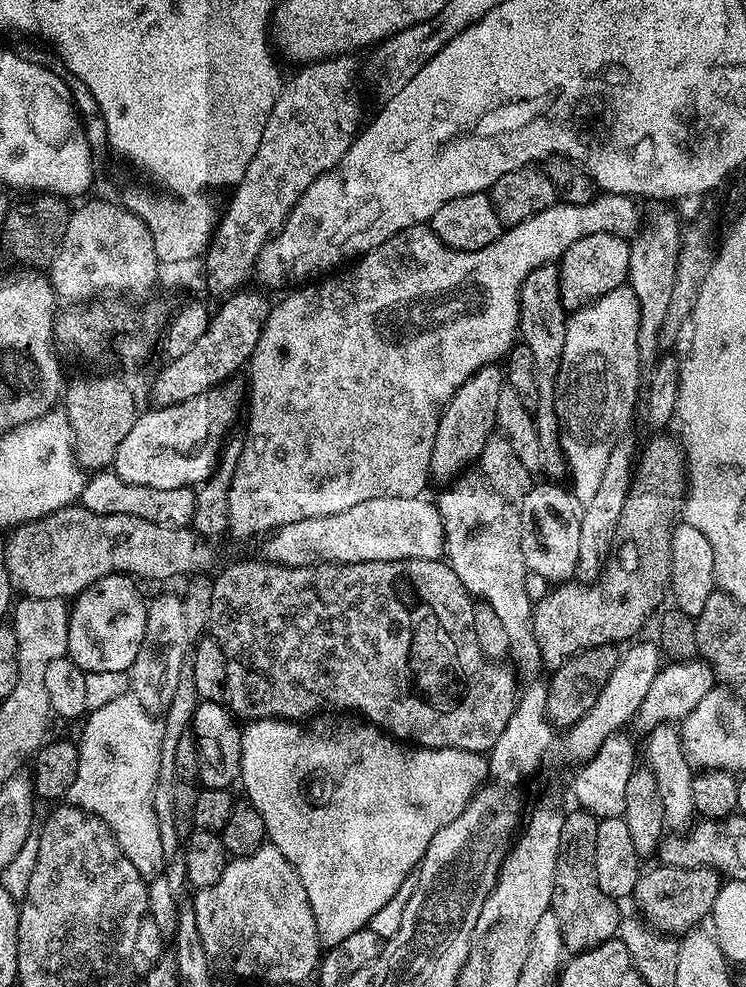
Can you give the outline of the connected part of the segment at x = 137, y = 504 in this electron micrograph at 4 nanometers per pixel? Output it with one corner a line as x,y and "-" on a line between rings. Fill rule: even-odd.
100,470
87,477
79,503
99,516
130,514
134,518
146,518
146,522
154,522
154,526
187,528
191,525
194,514
195,491
192,488
154,490
137,484
127,484
124,480
119,480
111,470

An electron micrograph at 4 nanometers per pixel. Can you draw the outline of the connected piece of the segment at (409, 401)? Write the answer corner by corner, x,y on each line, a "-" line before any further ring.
613,192
596,194
585,205
557,202
546,210
536,212
530,218
511,225
507,230
501,231
493,244
473,252
459,252
456,248
446,246
436,237
431,227
408,228
405,232
400,232
382,242
382,246
372,248
351,266
345,267
339,273
340,280
320,278
292,290
285,300
280,300
277,304
275,301
268,309
268,317
252,351
252,358
246,365
248,433
240,444
240,457
229,486
227,531
231,534
233,532
236,536
252,536
255,532
271,534
290,522
302,522
306,518
322,518
326,514
338,514
341,510
350,510
350,506
358,506
358,502
370,502
370,498
420,496
423,488
430,484
430,454
440,425
440,413
448,405
448,399
455,394
458,386
462,386
462,382
466,382
466,378
470,378
470,374
474,374
487,364
499,361
499,356
500,359
507,357
517,339
520,290
526,274
530,274
543,264
559,261
564,252
570,250
574,242
578,242
578,238
603,232
625,238
635,237
641,227
640,212
636,209
636,204
637,201
633,197

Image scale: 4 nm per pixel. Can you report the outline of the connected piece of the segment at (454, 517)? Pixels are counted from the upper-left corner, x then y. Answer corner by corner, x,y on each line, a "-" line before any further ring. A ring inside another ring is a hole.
468,475
455,477
445,487
449,488
434,500
444,531
446,563
454,570
469,597
488,604
502,626
506,626
510,656
516,659
515,667
521,673
536,672
542,668
542,661
540,647
531,629
534,601
524,590
526,569
517,509
505,497
497,494
483,476

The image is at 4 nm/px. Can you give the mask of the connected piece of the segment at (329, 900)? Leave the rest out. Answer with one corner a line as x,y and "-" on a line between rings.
316,718
305,724
293,722
291,720
253,720
245,723
240,734
239,783
241,785
244,784
244,792
248,795
245,796
247,803
254,805
254,807
256,807
262,814
262,822
266,822
266,830
268,831
267,839
279,852
281,852
281,854
283,854
286,858
286,862
290,862
290,866
298,874
298,878
302,882
302,890
306,890
306,898
310,902
310,910
314,914
314,922
316,923
316,933
318,934
318,938
320,939
321,945
323,945
325,949
329,949
333,948
338,942
342,942
342,938
350,938
350,934
354,934
358,930
369,927
369,925
375,921
378,910
382,910
382,906
386,906
386,902
390,902
390,898
394,898
394,894
398,894
398,890
409,883
410,877
415,873
420,859
426,854
426,846
430,842
430,838
434,838
434,834
438,834
438,830
442,826
446,826
450,822
454,822
454,818
458,818
458,814
462,814
462,810
466,810
466,806
471,802
472,797
476,795
481,785
487,781
484,779
489,779
490,769
488,767
488,756
483,752
454,750
453,748
422,748
419,746
405,746
401,741
381,732
378,728
372,727
372,725
367,722
356,722
360,724
351,724
348,720
340,721
320,719
324,718

